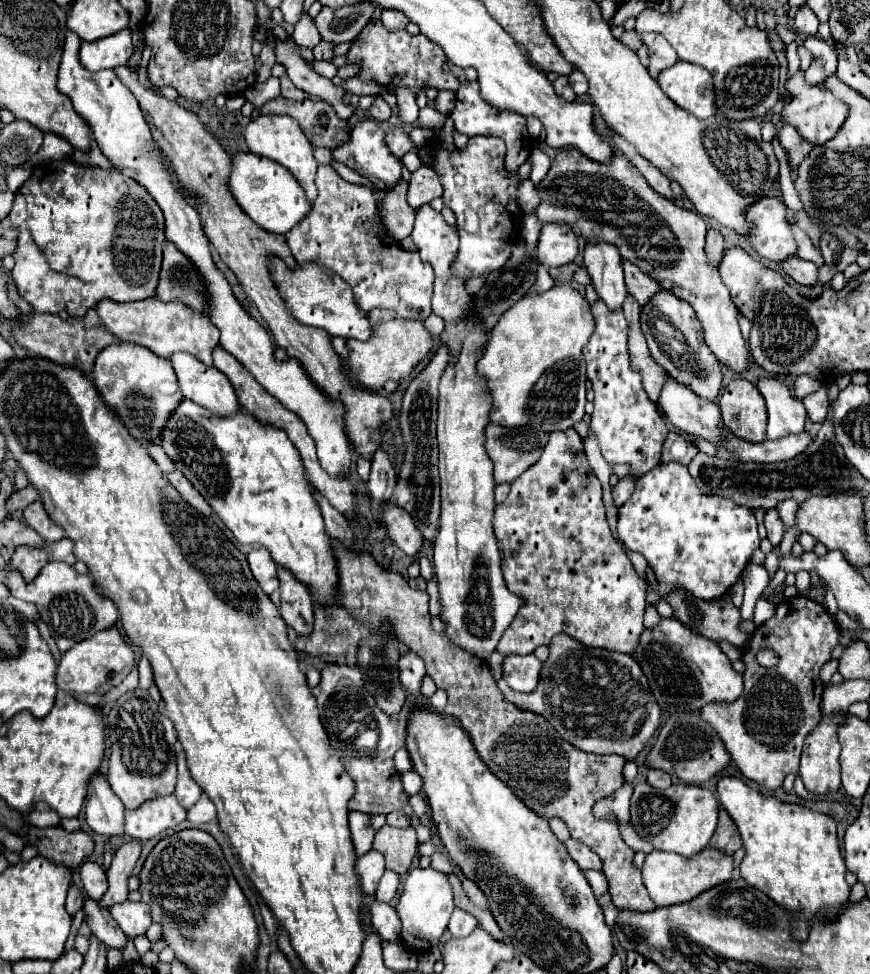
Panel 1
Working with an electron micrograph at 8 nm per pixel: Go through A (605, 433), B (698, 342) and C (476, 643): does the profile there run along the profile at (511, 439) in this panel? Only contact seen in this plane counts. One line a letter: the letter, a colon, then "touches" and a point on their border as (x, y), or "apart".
A: apart
B: apart
C: touches (488, 455)

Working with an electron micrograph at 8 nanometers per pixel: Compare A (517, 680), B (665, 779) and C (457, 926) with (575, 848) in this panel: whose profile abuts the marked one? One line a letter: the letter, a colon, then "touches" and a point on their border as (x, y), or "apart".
A: apart
B: apart
C: apart

